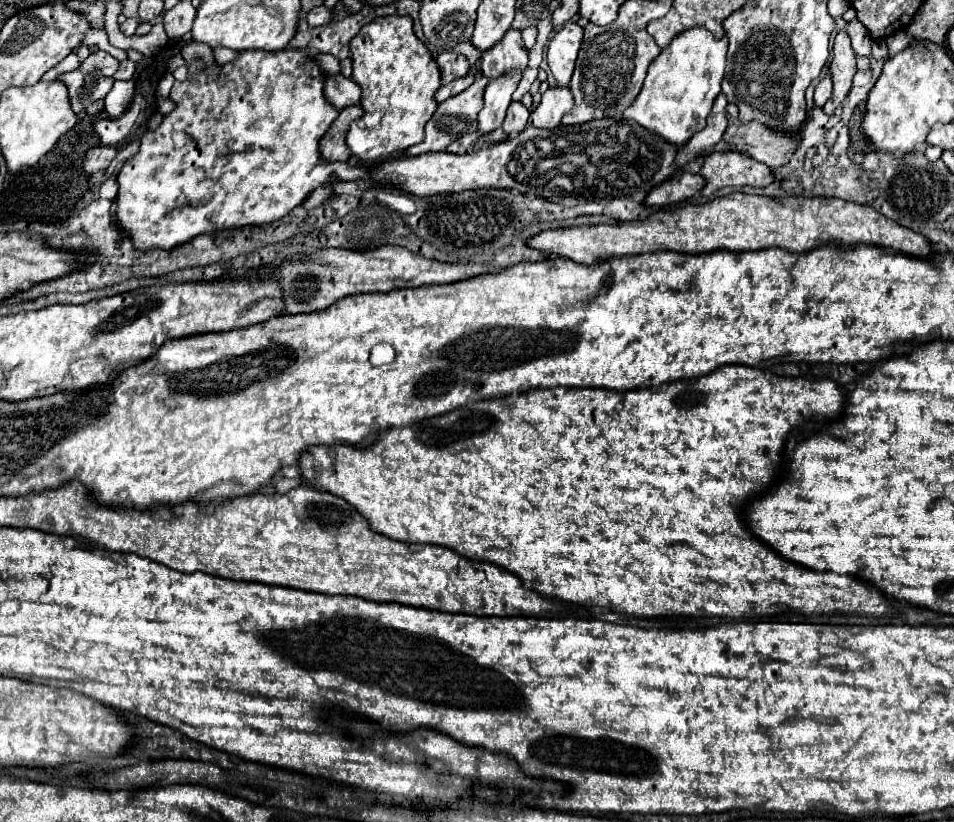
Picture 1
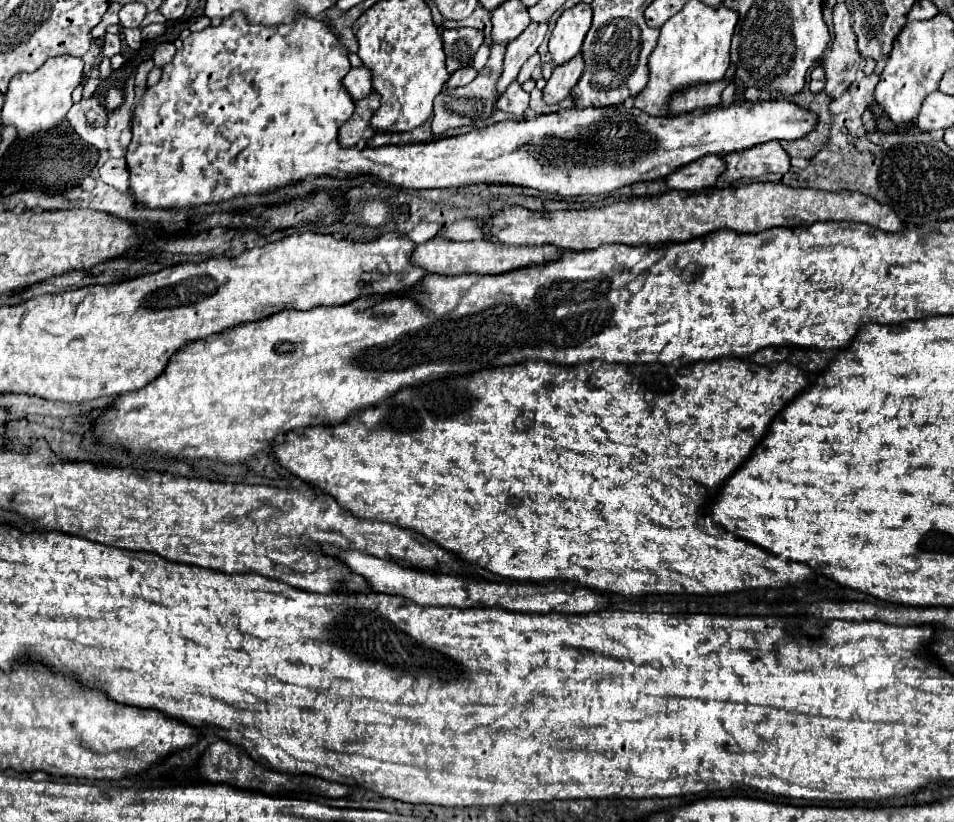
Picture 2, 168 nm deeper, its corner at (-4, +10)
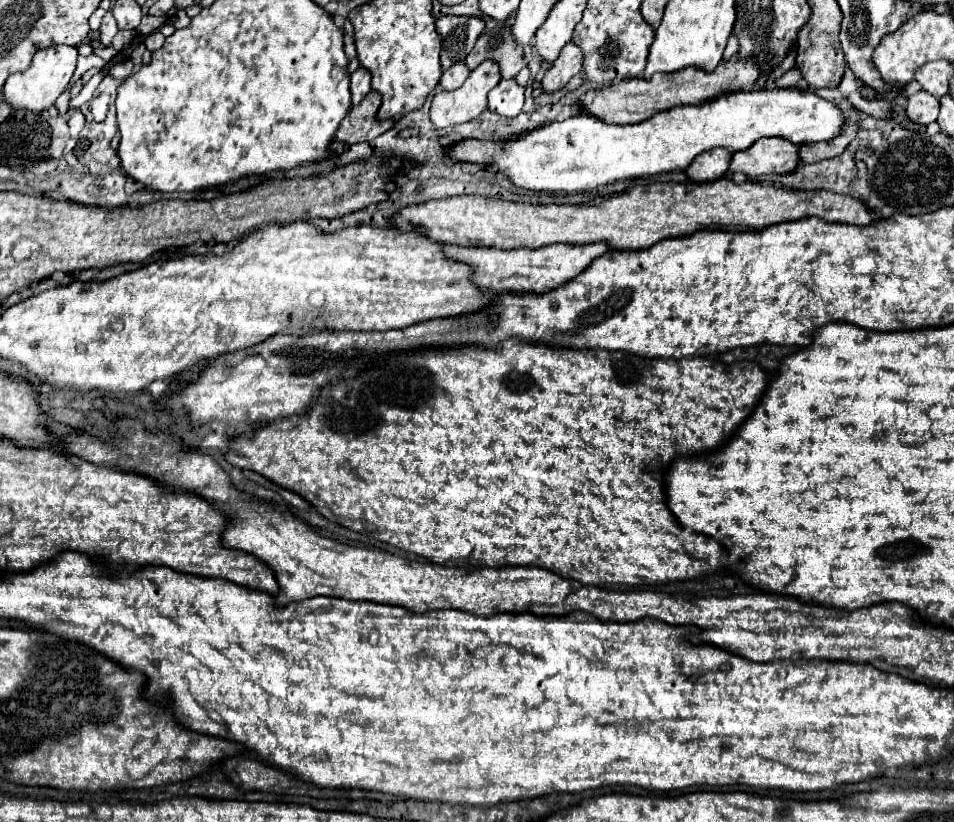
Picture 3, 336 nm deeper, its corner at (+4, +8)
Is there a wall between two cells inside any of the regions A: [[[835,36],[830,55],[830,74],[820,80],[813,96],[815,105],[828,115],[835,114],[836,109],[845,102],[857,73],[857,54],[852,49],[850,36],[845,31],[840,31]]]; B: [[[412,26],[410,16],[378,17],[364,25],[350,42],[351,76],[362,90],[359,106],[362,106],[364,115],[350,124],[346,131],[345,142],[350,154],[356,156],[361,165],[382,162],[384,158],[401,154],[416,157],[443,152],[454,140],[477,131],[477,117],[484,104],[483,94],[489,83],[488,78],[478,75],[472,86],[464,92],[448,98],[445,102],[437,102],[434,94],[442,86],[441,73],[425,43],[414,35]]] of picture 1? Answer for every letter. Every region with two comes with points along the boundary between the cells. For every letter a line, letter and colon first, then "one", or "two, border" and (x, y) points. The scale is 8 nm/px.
A: two, border (830, 74), (832, 83), (831, 95), (823, 104), (823, 107)
B: two, border (439, 103), (425, 124), (423, 139), (419, 143), (409, 146), (403, 153)

